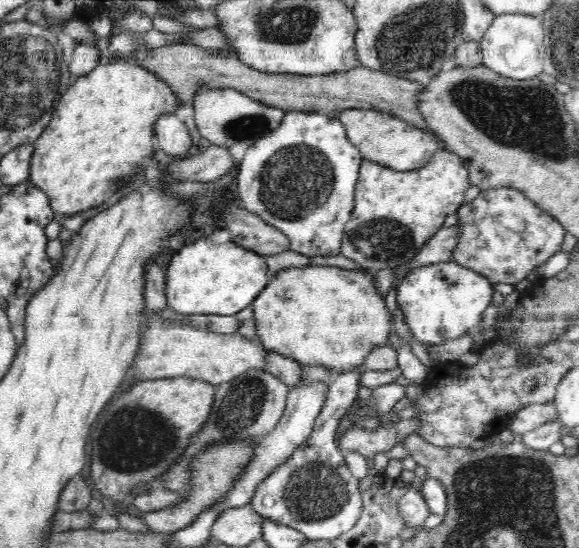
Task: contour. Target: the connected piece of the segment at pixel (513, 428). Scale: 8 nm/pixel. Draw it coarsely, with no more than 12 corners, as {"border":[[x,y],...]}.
{"border":[[552,400],[521,409],[508,428],[518,439],[558,422]]}

